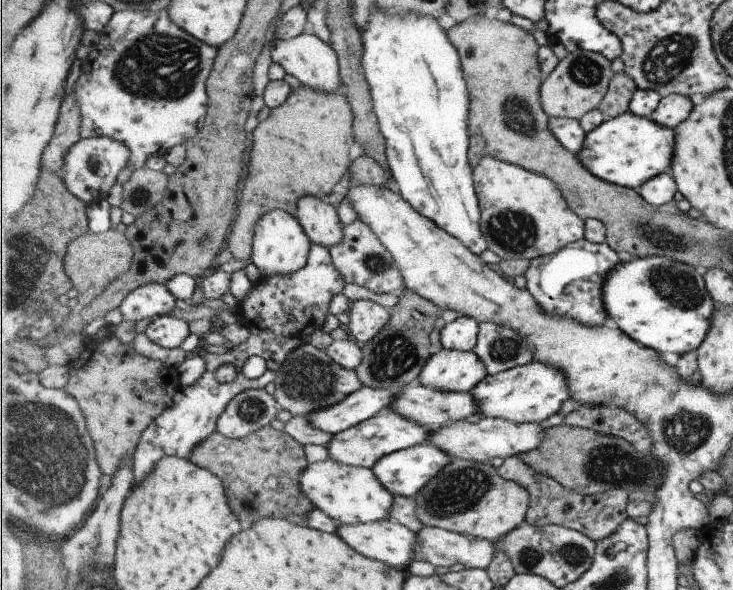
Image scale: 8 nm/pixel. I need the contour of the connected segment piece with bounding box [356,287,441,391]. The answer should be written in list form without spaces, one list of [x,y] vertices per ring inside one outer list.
[[[404,287],[397,293],[397,304],[390,309],[391,322],[373,340],[362,344],[364,359],[362,365],[356,368],[362,383],[377,390],[400,391],[418,381],[421,370],[432,355],[429,336],[441,313],[435,303],[409,288]]]

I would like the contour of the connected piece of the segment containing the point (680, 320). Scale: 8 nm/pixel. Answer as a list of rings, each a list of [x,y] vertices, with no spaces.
[[[665,256],[637,257],[621,262],[607,274],[603,302],[611,324],[647,348],[673,359],[698,350],[715,316],[715,301],[704,276],[692,265]]]

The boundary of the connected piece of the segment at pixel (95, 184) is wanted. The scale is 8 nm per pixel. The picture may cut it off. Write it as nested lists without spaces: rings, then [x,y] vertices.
[[[99,136],[93,138],[82,138],[67,152],[65,164],[63,164],[63,184],[67,190],[83,200],[85,204],[106,198],[109,190],[115,186],[119,172],[129,164],[130,151],[123,142]]]

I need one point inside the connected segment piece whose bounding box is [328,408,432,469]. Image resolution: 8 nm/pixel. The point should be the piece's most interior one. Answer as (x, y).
(364, 445)

